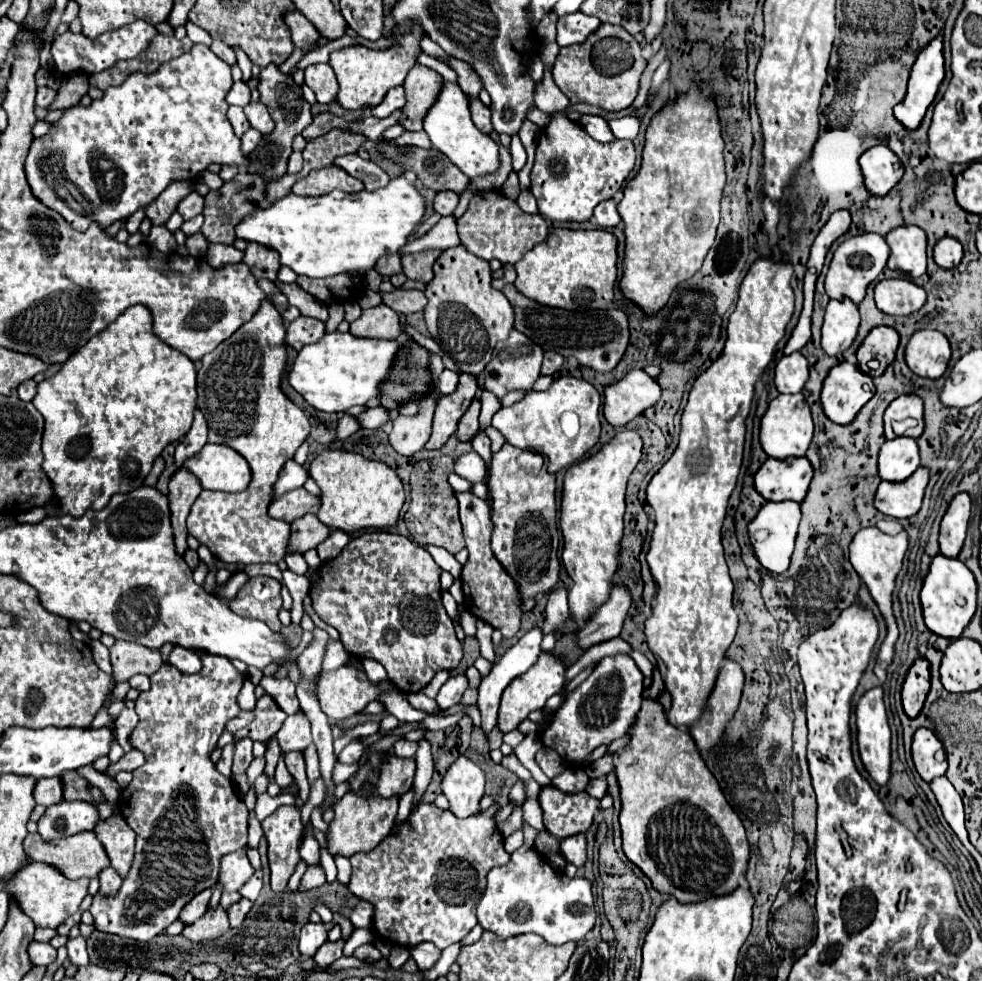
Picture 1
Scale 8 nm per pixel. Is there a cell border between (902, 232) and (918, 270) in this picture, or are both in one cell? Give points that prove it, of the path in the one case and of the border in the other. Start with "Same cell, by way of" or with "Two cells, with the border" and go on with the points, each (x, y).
Same cell, by way of (913, 251)

